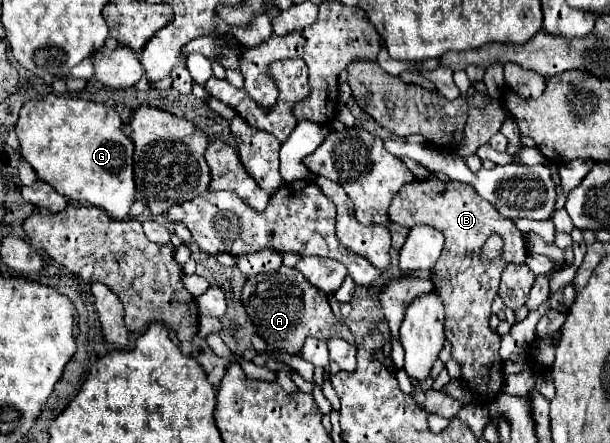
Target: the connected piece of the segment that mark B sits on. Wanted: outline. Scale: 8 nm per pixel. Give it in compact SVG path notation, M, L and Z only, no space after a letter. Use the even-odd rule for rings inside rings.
M411 181L403 185L389 205L389 217L393 223L403 227L431 225L445 235L445 247L441 259L431 269L431 281L435 285L435 295L443 299L445 305L445 325L447 339L451 343L451 357L461 365L461 377L481 401L491 403L503 387L503 359L499 357L501 337L489 327L491 303L499 291L501 271L507 263L525 263L527 247L523 233L513 225L513 221L501 217L489 201L479 197L469 185L457 181ZM489 235L501 235L503 251L501 257L483 261L481 249Z

